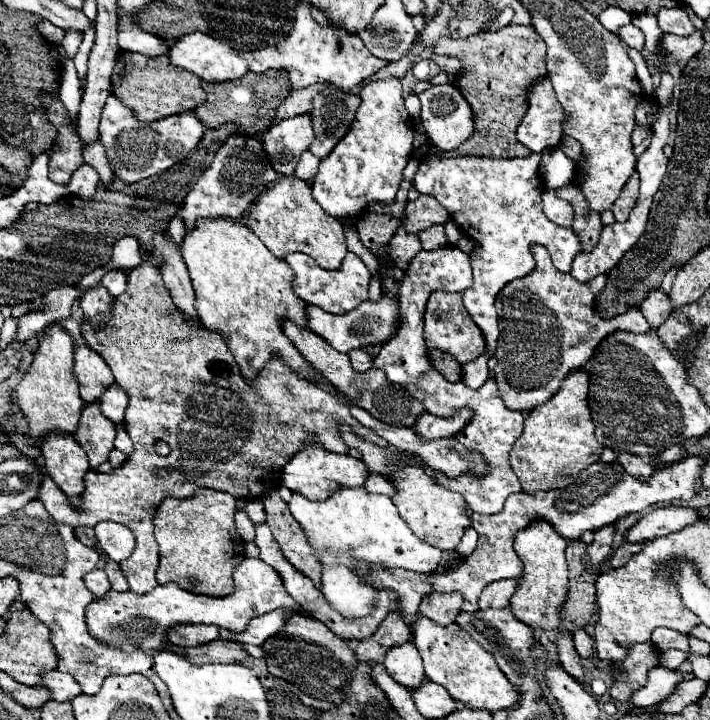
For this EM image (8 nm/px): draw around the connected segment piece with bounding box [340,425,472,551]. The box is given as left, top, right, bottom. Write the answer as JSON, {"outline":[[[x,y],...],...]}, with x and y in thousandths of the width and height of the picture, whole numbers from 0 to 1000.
{"outline":[[[479,590],[479,607],[493,624],[501,624],[510,632],[507,638],[513,640],[513,646],[521,657],[530,654],[530,657],[538,657],[541,663],[555,663],[558,688],[552,690],[552,699],[561,704],[563,718],[575,726],[575,732],[583,738],[586,746],[592,746],[603,757],[611,757],[623,765],[642,763],[654,738],[662,732],[662,718],[665,718],[665,710],[659,707],[659,701],[656,701],[654,690],[648,690],[648,685],[637,685],[637,682],[625,679],[623,674],[617,674],[600,651],[594,651],[589,646],[566,643],[561,629],[552,629],[549,624],[538,624],[532,618],[513,613],[490,590]]]}

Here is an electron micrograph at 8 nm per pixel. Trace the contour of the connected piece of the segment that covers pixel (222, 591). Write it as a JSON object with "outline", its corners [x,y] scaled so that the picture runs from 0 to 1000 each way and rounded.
{"outline":[[[282,679],[268,693],[231,693],[225,704],[220,707],[217,718],[217,743],[225,760],[225,788],[220,793],[220,804],[225,813],[234,810],[251,810],[259,821],[276,824],[276,826],[296,826],[296,829],[318,829],[330,818],[327,796],[330,788],[344,779],[344,749],[335,743],[330,732],[330,715],[332,715],[332,693],[321,685],[299,682],[299,679]]]}

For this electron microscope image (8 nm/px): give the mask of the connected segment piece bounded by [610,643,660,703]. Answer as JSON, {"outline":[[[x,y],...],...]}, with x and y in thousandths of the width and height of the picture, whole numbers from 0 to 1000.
{"outline":[[[896,893],[885,899],[885,910],[876,918],[868,918],[876,946],[865,946],[859,965],[865,974],[887,976],[890,963],[904,957],[913,946],[913,932],[930,924],[930,904],[921,893]]]}

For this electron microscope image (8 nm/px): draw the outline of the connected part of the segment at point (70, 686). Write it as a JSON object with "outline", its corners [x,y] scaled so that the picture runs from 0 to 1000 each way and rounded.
{"outline":[[[82,929],[59,935],[56,951],[70,960],[70,968],[76,974],[101,974],[101,968],[113,963],[113,951],[107,951],[107,946],[96,935],[85,935]]]}

